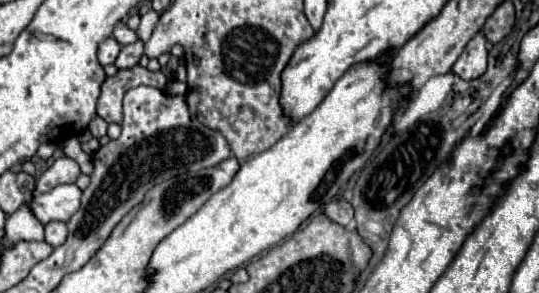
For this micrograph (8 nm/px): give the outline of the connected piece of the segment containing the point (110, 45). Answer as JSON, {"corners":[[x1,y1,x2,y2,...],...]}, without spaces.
{"corners":[[107,37,101,45,99,45,99,63,101,65,109,65,109,63,115,63,117,55,121,51,121,45,113,39,113,37]]}

